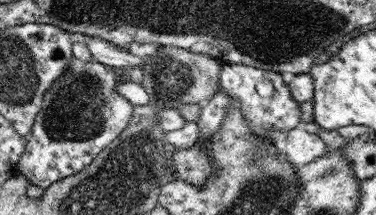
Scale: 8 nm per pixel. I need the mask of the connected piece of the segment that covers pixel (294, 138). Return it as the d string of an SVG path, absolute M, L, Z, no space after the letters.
M302 126L288 131L285 142L287 142L287 150L285 150L287 161L293 163L297 168L329 154L329 149L320 135L307 132Z

